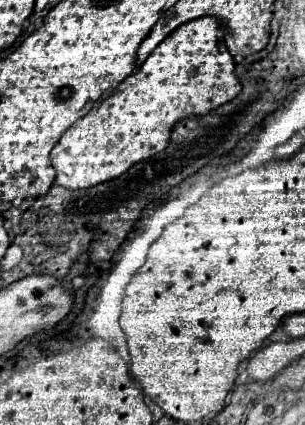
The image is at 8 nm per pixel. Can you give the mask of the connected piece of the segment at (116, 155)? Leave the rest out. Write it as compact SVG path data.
M212 16L190 20L188 24L178 26L178 30L166 36L160 46L146 58L146 62L130 78L126 78L126 82L110 90L92 106L92 110L84 118L80 118L72 128L66 130L66 134L60 138L50 154L52 166L58 174L56 182L64 188L78 190L118 178L136 162L164 150L170 140L170 130L180 118L208 114L210 110L230 102L238 94L240 80L234 74L234 60L226 50L224 32L220 30L218 20Z

